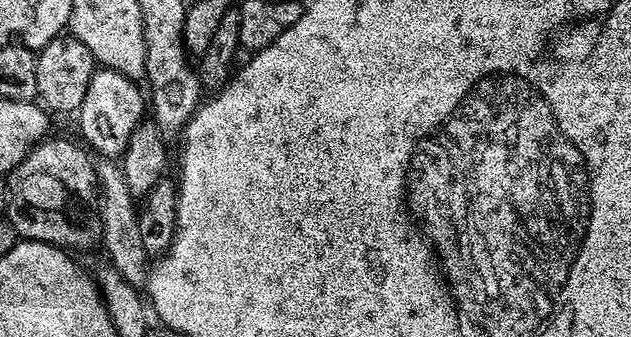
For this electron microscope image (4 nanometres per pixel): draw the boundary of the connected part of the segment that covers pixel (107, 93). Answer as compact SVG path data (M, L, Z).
M99 67L92 82L88 82L88 94L84 94L84 102L78 107L76 119L78 128L82 131L81 139L91 149L94 147L102 158L121 157L128 146L128 138L132 138L132 130L136 130L136 126L143 123L142 111L147 111L148 104L144 99L143 89L141 92L138 87L135 81L124 74L104 67Z

